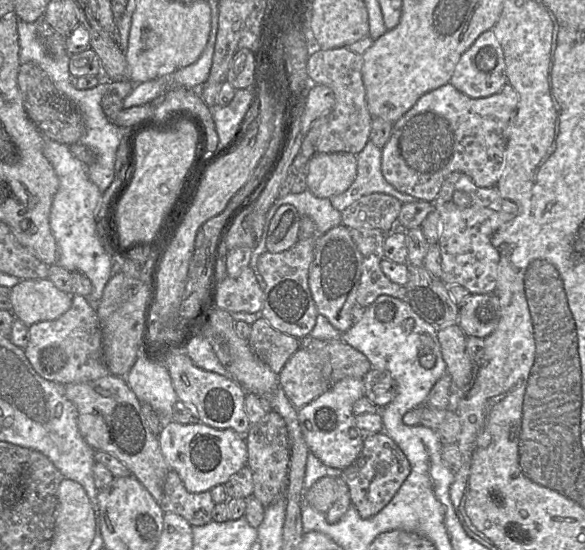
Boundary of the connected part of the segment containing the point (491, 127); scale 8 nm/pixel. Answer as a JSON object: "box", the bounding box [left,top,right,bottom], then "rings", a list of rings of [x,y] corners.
{"box":[382,83,518,203],"rings":[[[446,83],[422,95],[392,126],[388,142],[382,148],[382,174],[398,191],[433,203],[444,180],[453,172],[469,176],[478,187],[495,187],[500,179],[505,149],[518,106],[518,94],[508,83],[488,97],[471,98]]]}

